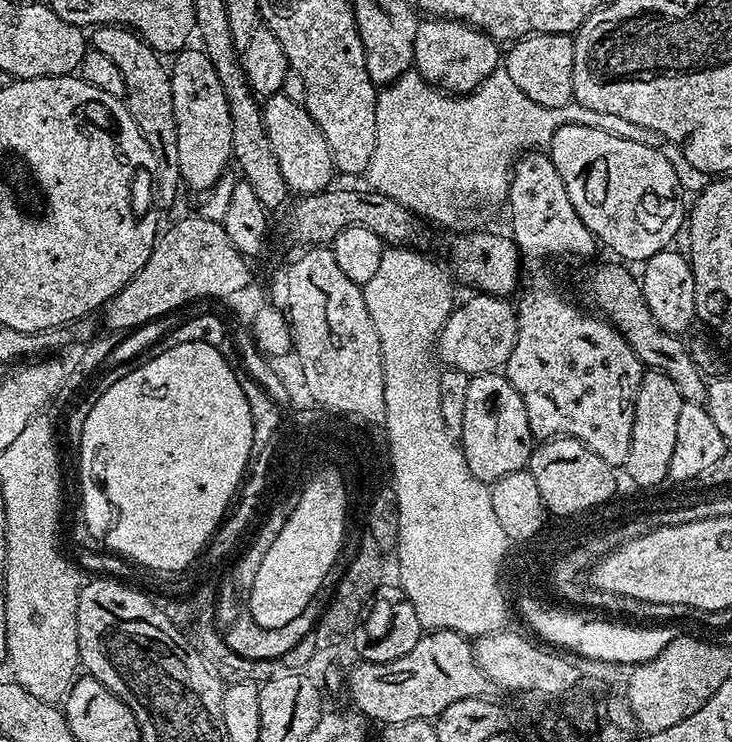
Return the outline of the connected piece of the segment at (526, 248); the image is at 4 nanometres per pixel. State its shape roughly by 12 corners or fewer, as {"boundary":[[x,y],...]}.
{"boundary":[[528,150],[508,181],[523,259],[598,248],[551,155]]}

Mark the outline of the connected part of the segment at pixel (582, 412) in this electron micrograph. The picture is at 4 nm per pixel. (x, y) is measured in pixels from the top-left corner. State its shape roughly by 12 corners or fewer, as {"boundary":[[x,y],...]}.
{"boundary":[[533,278],[506,375],[537,441],[616,470],[642,365],[617,328]]}

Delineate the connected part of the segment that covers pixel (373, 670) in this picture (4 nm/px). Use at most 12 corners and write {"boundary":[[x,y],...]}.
{"boundary":[[449,628],[394,662],[356,662],[355,711],[432,720],[484,696],[473,645]]}

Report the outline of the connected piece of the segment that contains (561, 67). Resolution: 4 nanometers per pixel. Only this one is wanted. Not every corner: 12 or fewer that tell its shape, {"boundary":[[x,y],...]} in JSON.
{"boundary":[[537,32],[502,67],[538,106],[573,103],[571,35]]}

